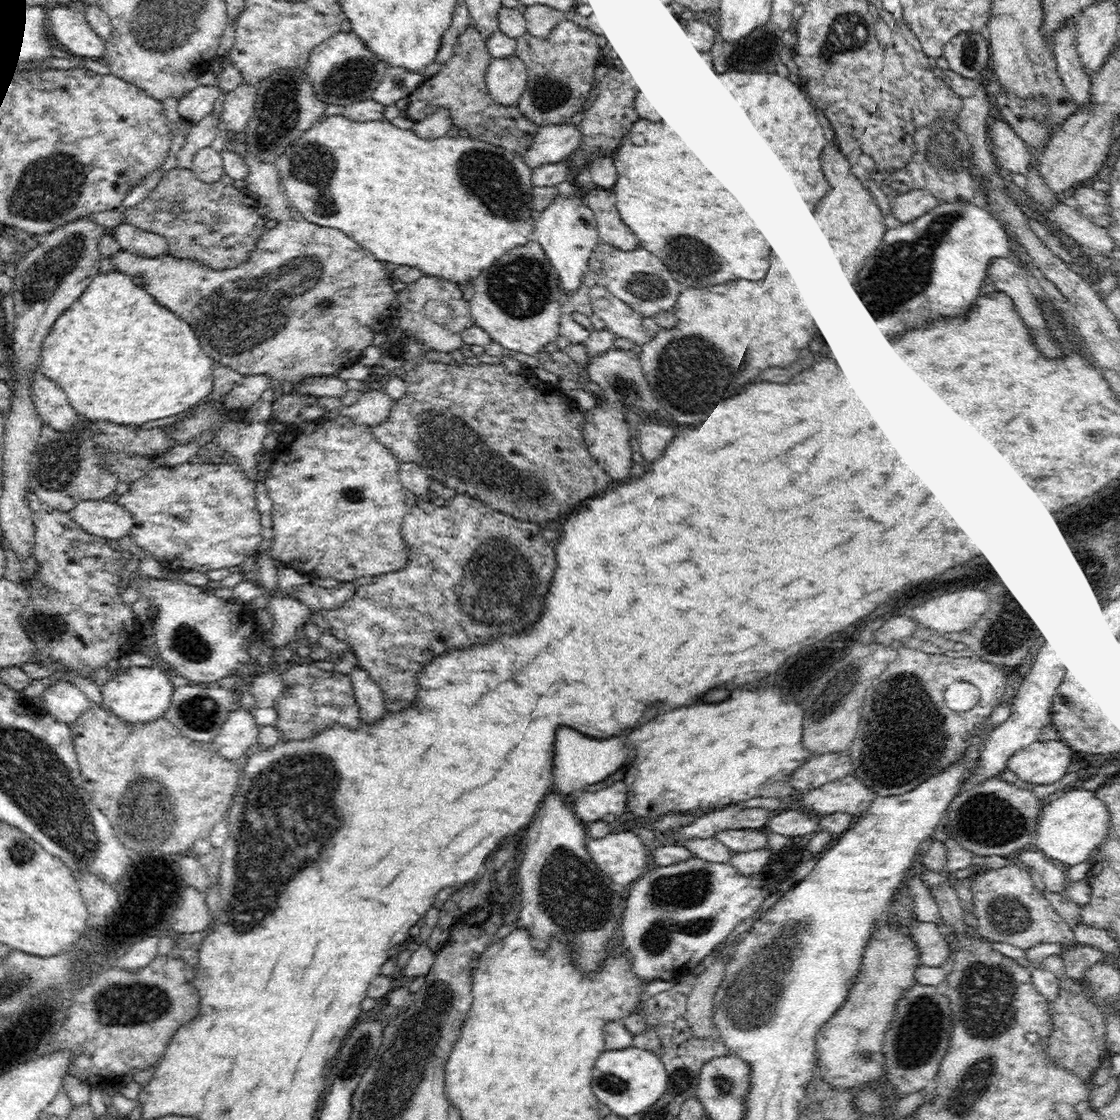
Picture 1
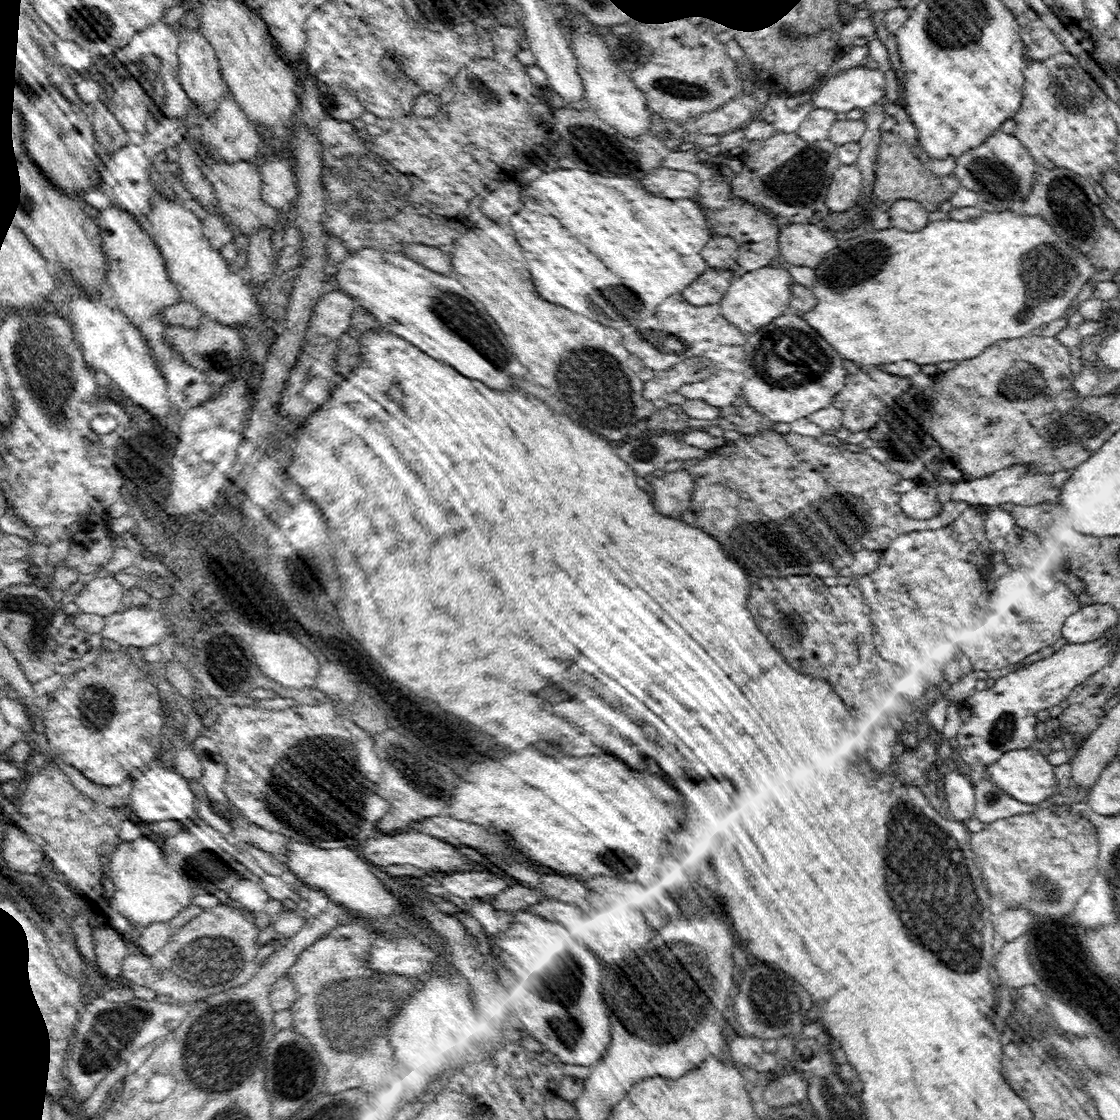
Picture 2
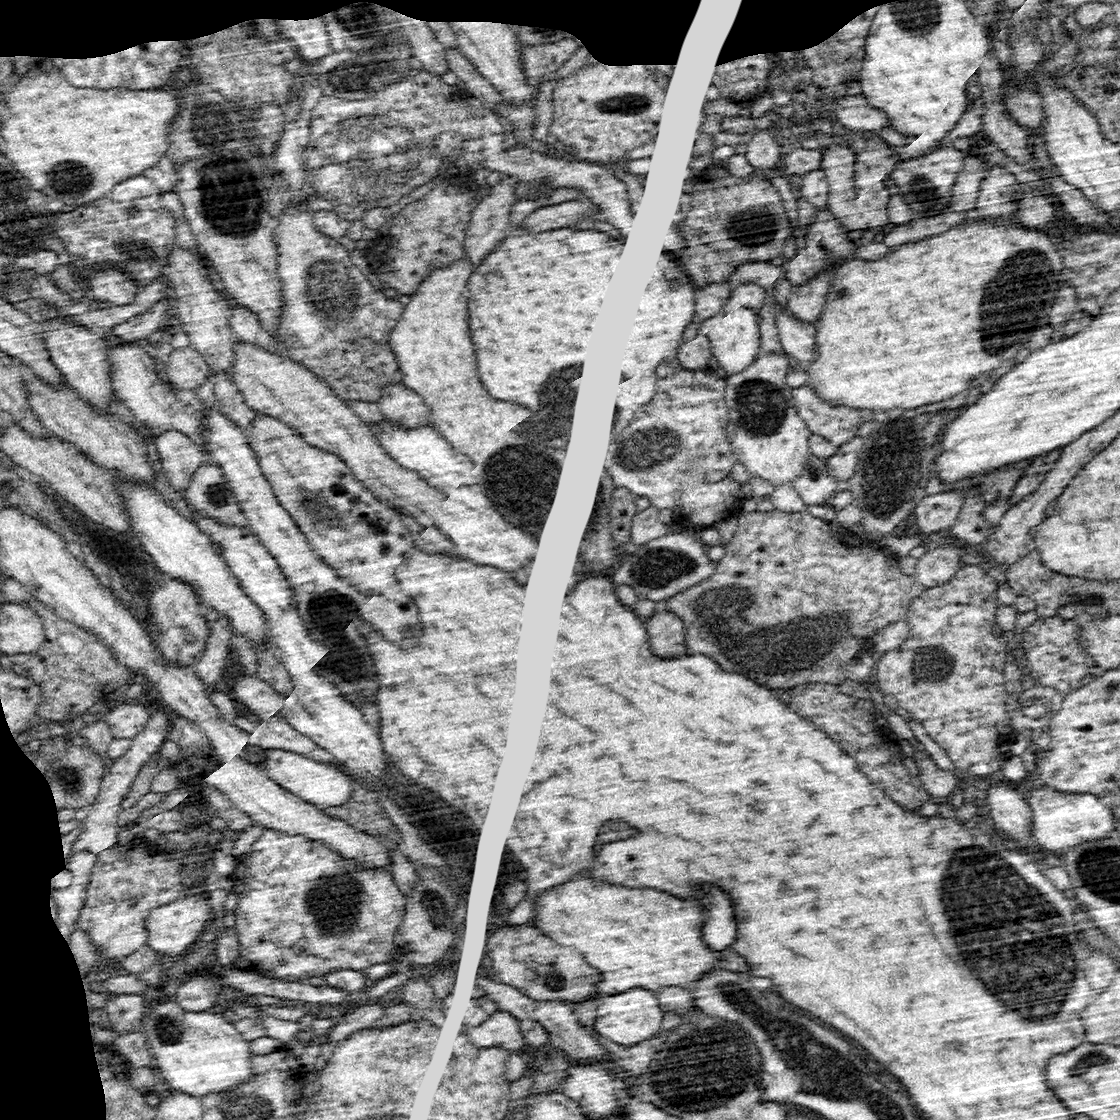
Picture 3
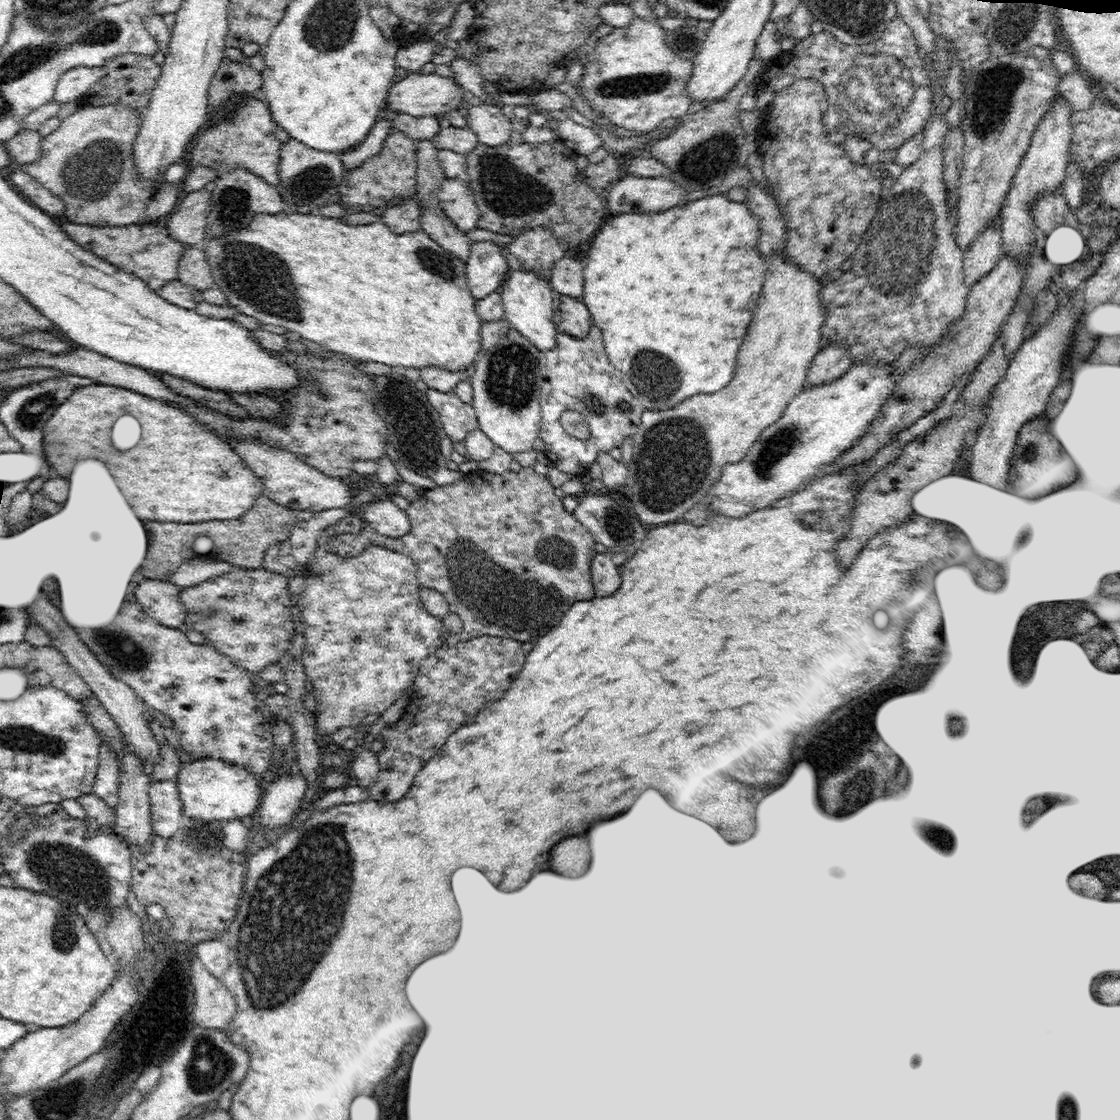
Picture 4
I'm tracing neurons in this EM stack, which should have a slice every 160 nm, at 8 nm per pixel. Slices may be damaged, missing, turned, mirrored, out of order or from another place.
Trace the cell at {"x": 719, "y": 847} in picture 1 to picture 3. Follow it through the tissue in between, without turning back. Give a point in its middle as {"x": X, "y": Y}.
{"x": 501, "y": 1029}

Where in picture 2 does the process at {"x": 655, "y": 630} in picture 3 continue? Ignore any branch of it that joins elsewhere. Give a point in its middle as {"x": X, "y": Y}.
{"x": 670, "y": 495}

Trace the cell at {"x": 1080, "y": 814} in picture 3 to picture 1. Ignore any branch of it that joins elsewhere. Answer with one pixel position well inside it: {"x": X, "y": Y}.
{"x": 138, "y": 694}

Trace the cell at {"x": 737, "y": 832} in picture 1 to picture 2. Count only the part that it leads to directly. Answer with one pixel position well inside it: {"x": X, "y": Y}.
{"x": 467, "y": 885}

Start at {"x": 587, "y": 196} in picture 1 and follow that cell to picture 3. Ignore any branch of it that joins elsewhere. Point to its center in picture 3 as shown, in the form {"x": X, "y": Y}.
{"x": 693, "y": 351}

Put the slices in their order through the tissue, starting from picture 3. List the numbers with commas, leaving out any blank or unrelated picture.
3, 4, 2, 1

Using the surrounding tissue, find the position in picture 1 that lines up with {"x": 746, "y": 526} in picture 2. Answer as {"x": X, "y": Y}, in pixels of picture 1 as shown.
{"x": 543, "y": 471}

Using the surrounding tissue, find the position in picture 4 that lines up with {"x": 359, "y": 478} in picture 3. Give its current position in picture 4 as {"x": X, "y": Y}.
{"x": 876, "y": 458}

